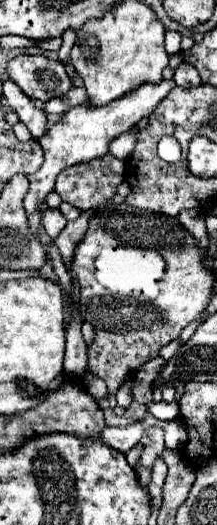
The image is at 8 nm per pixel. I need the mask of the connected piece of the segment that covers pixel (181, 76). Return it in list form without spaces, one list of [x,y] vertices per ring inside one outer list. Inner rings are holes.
[[[182,63],[178,69],[176,69],[176,73],[174,73],[174,81],[176,81],[176,85],[180,85],[180,87],[196,87],[198,83],[200,83],[200,75],[198,75],[198,71],[190,65],[190,63]]]

